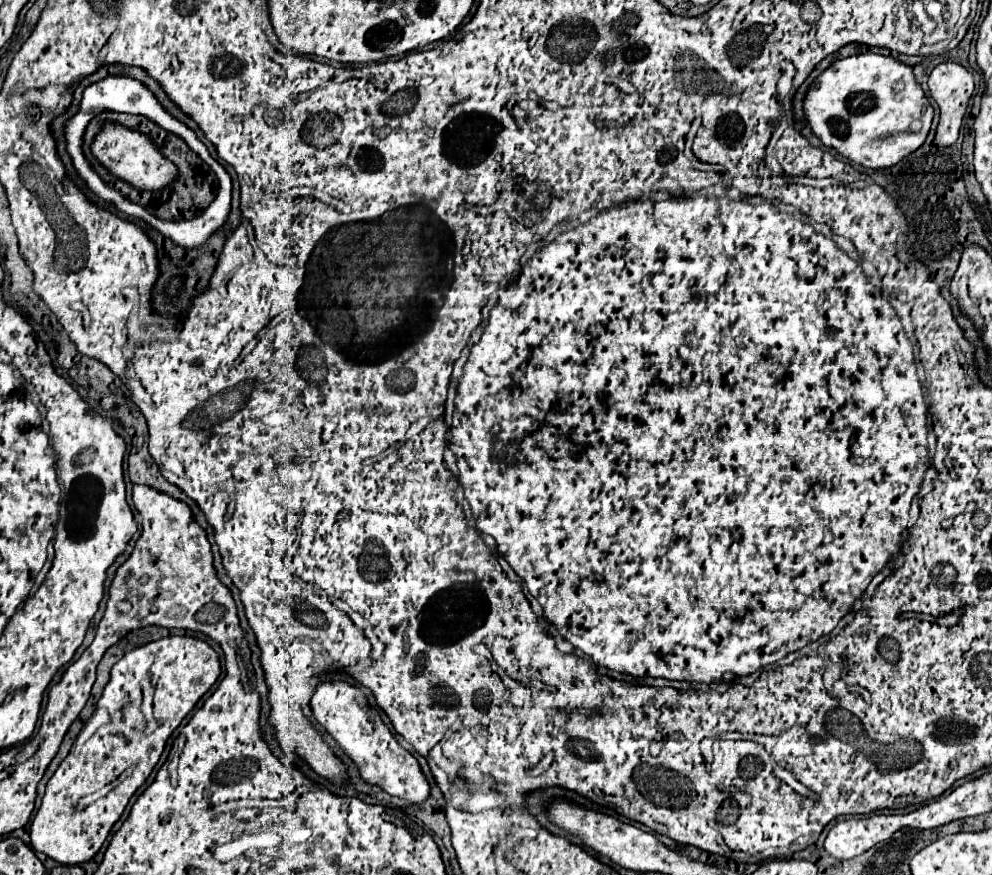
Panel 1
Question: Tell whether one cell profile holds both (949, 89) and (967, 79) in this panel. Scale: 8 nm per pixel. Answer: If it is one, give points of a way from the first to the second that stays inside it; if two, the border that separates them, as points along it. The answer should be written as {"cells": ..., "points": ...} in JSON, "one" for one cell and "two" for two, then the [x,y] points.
{"cells":"one","points":[[957,81]]}

